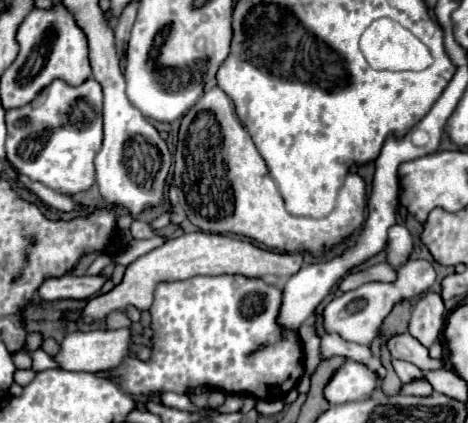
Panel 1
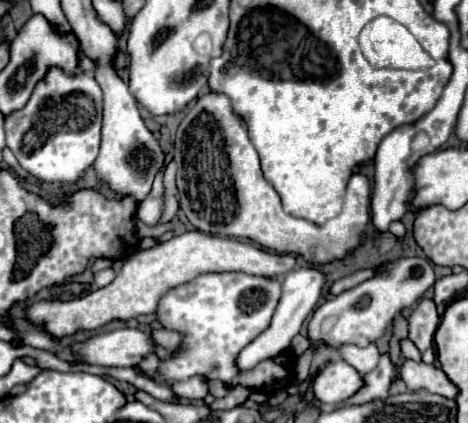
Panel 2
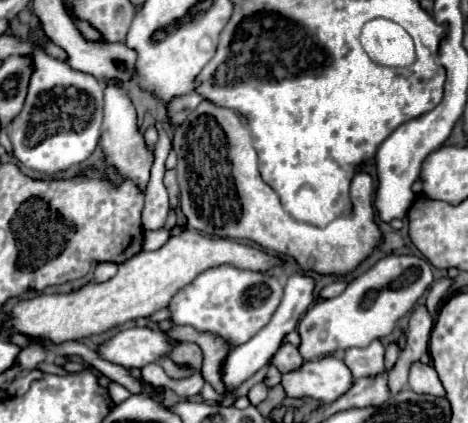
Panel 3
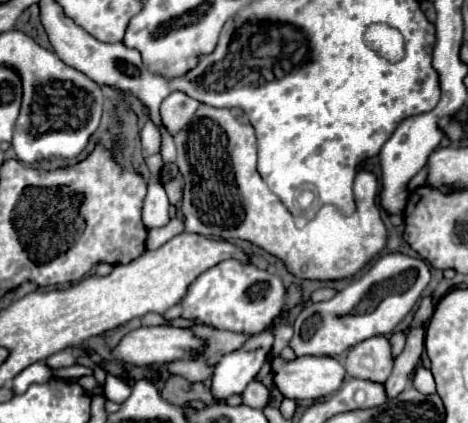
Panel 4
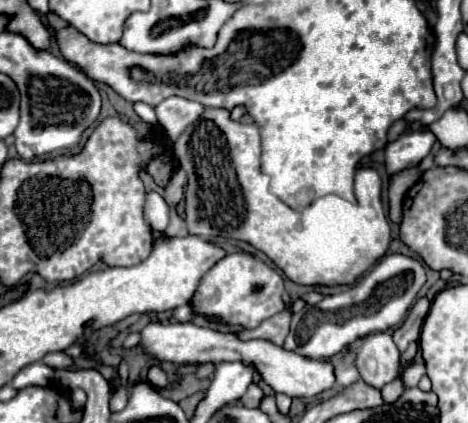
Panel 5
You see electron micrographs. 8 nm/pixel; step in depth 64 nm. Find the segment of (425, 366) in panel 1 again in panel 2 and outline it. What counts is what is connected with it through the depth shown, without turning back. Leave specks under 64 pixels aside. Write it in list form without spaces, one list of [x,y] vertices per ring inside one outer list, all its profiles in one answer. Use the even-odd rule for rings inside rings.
[[[408,338],[400,340],[400,356],[402,356],[402,358],[408,358],[408,360],[414,360],[414,362],[422,362],[420,350],[418,350],[418,348],[414,346],[414,342],[408,340]]]

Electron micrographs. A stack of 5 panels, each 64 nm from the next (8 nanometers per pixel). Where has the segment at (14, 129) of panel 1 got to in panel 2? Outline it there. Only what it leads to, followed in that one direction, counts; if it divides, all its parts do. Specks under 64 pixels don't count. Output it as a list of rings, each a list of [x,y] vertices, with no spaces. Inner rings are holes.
[[[52,68],[34,88],[32,98],[22,110],[6,116],[6,146],[18,164],[44,182],[74,184],[94,164],[100,148],[102,126],[102,90],[92,74],[64,76]]]

